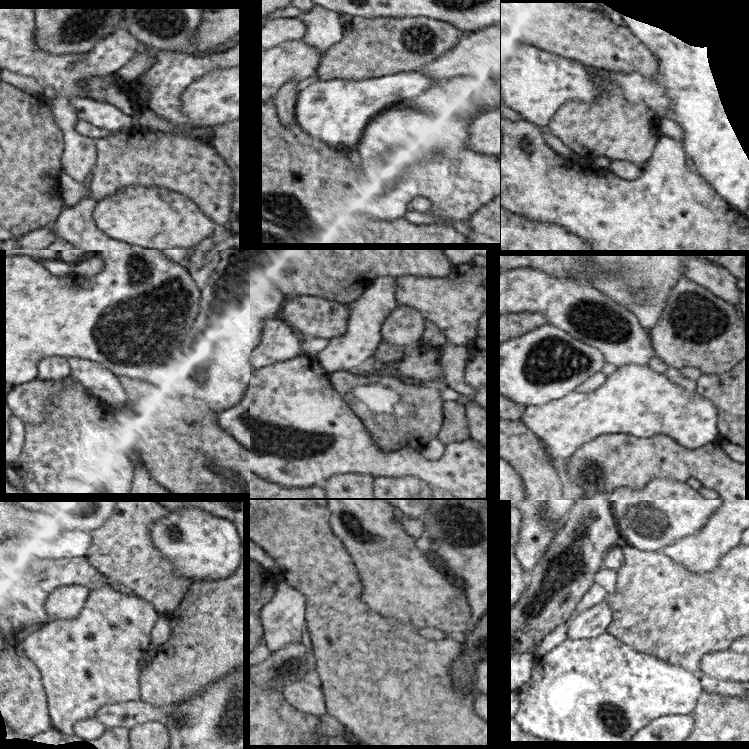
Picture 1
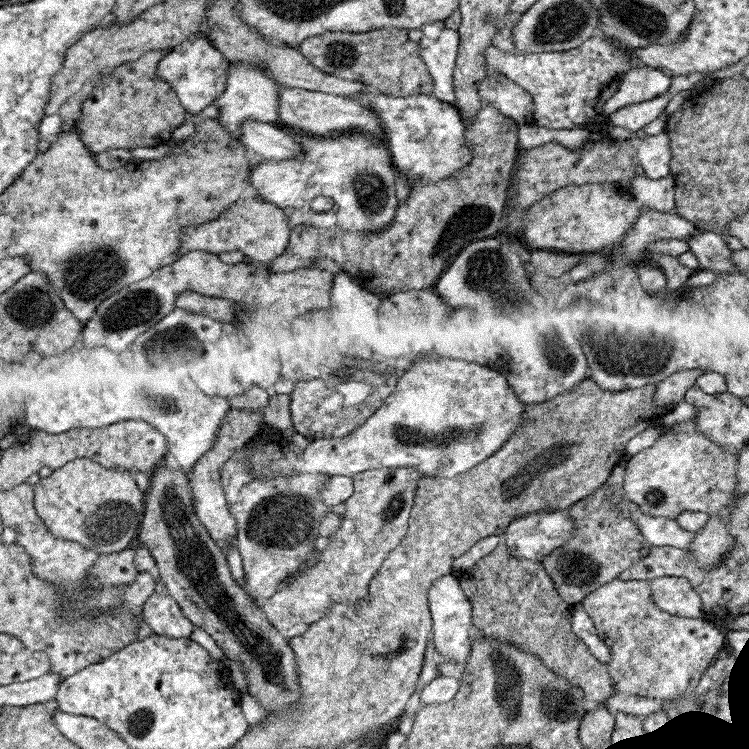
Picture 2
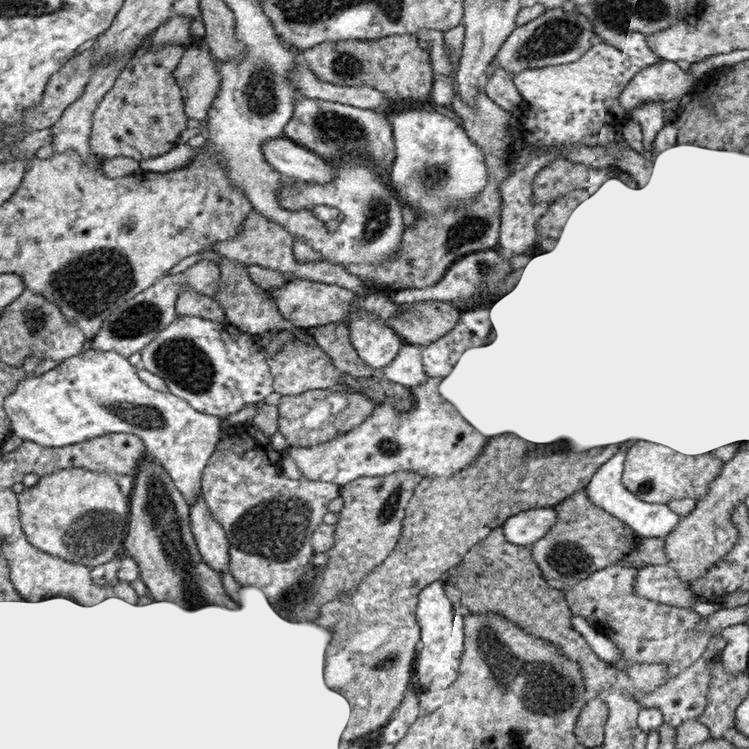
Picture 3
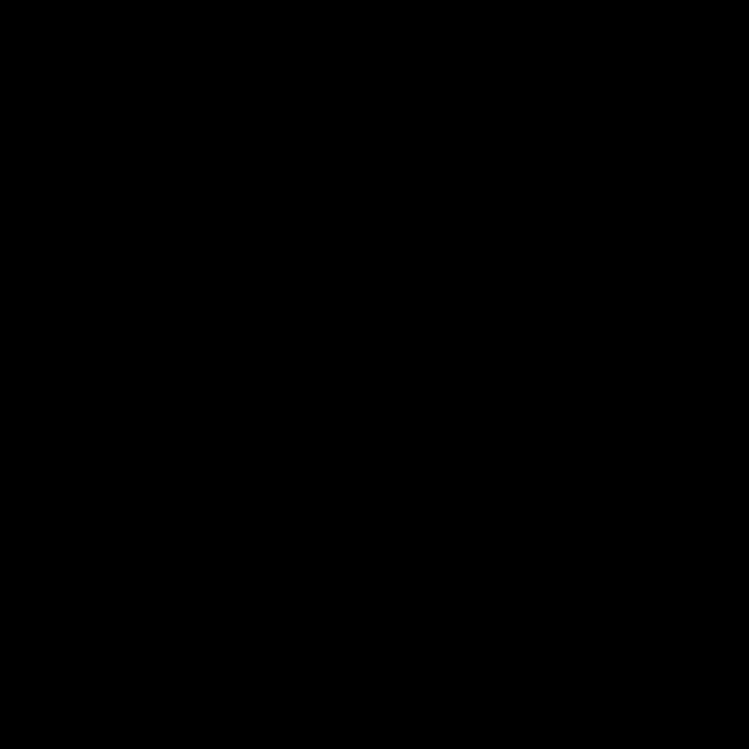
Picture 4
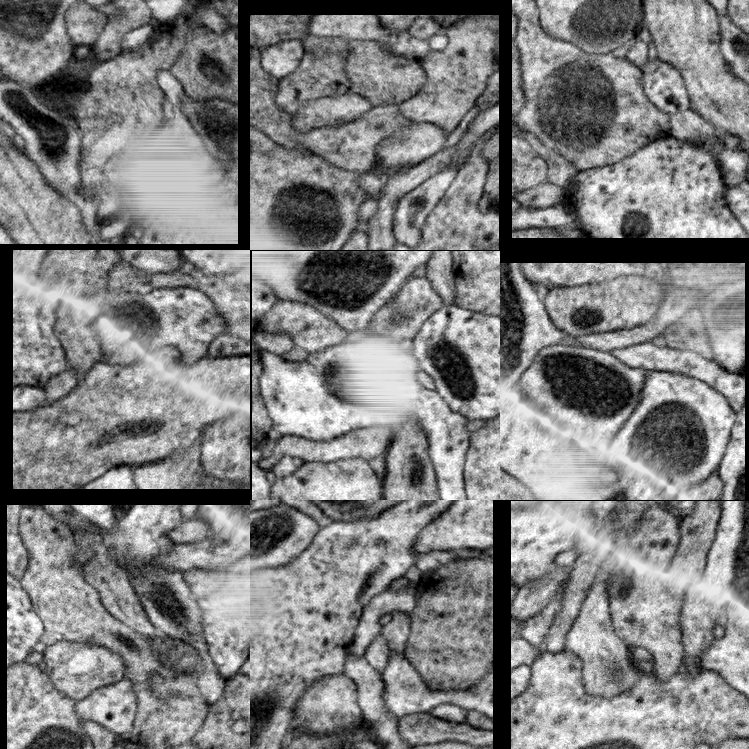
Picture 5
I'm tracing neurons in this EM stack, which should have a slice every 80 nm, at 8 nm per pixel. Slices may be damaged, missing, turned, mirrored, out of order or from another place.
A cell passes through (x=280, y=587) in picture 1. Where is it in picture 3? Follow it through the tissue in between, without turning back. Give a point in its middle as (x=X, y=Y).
(x=437, y=656)

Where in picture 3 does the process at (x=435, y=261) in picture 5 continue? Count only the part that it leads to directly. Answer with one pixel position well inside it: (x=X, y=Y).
(x=188, y=303)

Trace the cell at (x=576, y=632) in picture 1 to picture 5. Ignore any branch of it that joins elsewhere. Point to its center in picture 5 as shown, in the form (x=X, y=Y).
(x=662, y=85)

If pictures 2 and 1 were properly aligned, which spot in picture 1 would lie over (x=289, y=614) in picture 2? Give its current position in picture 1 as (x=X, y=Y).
(x=448, y=618)

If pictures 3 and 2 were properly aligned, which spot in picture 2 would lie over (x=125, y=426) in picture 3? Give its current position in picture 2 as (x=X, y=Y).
(x=136, y=413)

